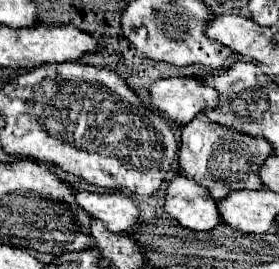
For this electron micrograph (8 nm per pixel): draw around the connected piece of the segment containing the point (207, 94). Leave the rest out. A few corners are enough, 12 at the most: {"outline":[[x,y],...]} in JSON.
{"outline":[[194,77],[158,79],[154,109],[178,125],[218,107],[218,91]]}

